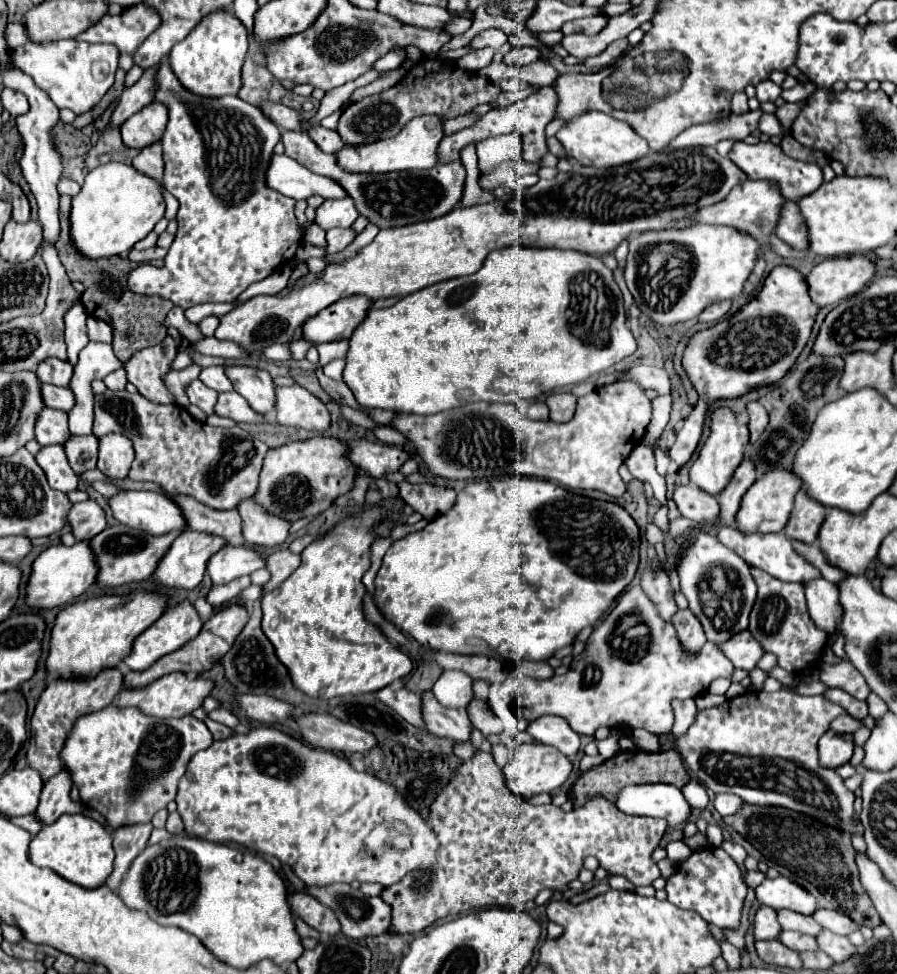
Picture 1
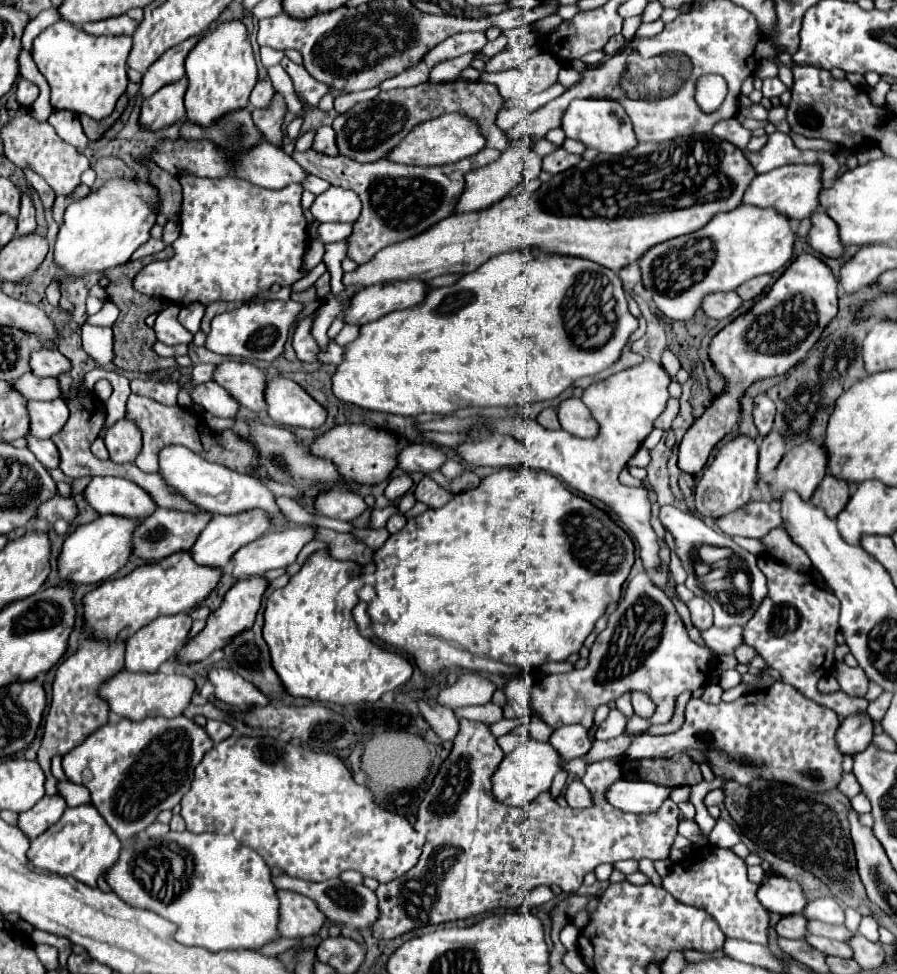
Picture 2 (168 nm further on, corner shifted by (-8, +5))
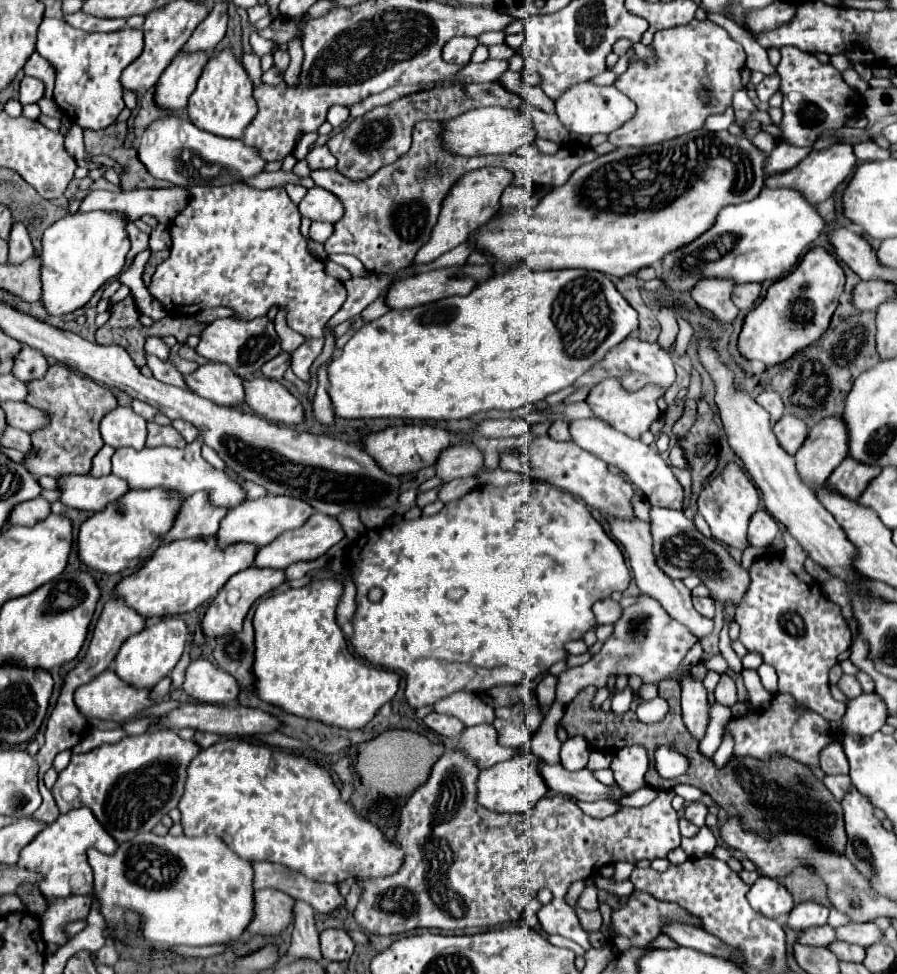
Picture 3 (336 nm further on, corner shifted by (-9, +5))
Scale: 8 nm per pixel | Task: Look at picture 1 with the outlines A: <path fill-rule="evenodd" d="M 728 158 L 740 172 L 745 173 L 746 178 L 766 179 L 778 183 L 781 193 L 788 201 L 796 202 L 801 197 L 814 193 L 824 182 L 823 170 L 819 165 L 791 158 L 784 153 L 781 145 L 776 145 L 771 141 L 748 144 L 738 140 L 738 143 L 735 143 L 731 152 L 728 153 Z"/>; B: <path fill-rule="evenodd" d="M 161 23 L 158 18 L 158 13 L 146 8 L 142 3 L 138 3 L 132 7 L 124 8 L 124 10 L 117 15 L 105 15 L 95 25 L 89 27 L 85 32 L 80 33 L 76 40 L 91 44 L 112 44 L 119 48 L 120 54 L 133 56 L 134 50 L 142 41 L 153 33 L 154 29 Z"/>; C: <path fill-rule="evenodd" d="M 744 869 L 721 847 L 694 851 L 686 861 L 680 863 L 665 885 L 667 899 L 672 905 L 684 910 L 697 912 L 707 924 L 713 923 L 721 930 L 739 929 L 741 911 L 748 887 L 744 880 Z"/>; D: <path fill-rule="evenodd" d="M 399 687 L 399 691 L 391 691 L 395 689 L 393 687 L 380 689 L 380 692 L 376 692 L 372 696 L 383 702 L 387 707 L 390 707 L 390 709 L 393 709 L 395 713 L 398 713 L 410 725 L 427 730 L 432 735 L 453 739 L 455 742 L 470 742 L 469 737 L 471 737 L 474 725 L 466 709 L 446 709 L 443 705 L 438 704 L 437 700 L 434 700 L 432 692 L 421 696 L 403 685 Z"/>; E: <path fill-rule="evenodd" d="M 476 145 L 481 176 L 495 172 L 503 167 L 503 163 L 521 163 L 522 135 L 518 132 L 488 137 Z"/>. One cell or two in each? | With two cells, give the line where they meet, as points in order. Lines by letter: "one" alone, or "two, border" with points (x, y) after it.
A: one
B: one
C: one
D: two, border (422, 696), (421, 713), (426, 729)
E: one

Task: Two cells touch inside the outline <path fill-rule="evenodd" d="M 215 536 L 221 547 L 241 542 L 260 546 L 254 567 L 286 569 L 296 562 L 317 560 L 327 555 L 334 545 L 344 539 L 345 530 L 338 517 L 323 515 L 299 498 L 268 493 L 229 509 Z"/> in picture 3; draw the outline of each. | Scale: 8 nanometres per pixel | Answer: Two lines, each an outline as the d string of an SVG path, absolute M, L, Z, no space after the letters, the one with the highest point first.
M266 494L256 500L247 499L235 506L223 517L220 528L215 536L218 537L219 545L225 547L229 544L249 542L258 546L266 546L278 538L283 532L300 528L309 517L314 514L310 504L299 498L286 495Z
M314 511L314 514L300 528L283 532L270 544L261 546L253 565L258 568L286 569L296 562L317 560L322 555L327 555L330 549L341 542L344 537L345 530L338 521L338 517L323 515L320 511Z

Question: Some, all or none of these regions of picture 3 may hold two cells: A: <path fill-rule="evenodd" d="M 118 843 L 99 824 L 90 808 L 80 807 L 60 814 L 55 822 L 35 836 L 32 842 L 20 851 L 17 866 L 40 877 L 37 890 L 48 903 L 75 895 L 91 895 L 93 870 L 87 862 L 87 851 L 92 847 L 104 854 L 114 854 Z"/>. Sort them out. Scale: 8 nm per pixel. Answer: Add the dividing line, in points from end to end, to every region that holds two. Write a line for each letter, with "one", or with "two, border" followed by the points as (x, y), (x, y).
A: one

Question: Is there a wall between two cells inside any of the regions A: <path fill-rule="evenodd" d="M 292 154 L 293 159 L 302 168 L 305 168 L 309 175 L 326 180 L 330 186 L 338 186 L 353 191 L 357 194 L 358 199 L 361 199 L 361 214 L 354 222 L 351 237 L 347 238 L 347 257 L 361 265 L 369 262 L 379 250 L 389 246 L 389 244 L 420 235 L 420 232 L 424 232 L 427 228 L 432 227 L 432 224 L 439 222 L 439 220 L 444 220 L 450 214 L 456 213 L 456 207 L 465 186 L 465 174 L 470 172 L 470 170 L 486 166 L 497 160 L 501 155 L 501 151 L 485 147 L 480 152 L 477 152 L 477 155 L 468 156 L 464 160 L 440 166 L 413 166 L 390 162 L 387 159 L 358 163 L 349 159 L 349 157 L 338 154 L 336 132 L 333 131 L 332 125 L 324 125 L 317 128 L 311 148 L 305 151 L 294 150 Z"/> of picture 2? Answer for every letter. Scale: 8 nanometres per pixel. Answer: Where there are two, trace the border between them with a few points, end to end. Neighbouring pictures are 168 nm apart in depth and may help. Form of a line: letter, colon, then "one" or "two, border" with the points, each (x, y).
A: two, border (312, 147), (314, 150), (329, 155), (338, 154)

